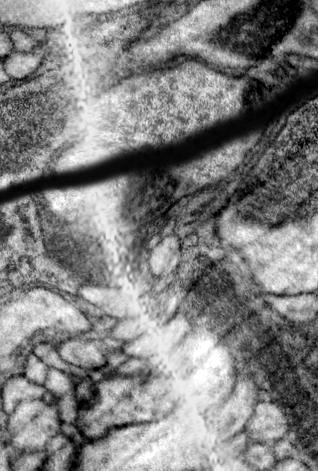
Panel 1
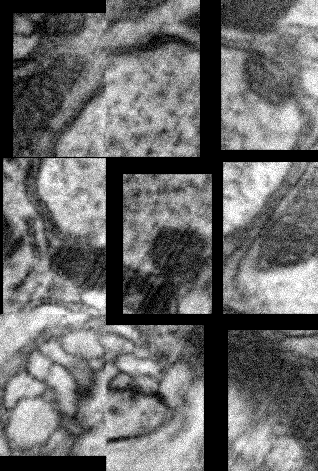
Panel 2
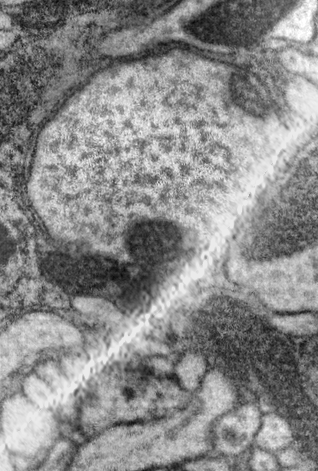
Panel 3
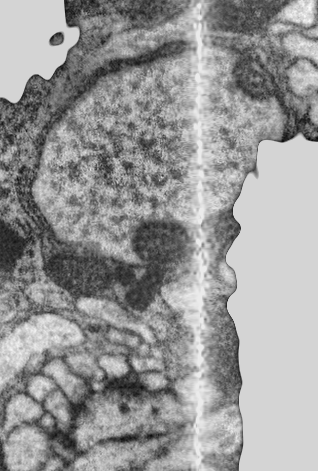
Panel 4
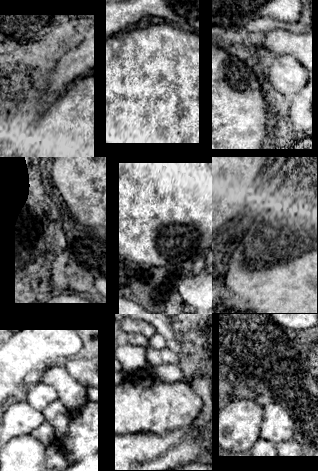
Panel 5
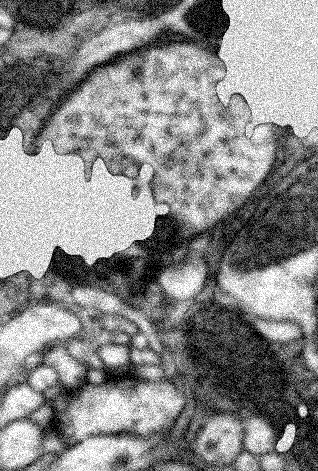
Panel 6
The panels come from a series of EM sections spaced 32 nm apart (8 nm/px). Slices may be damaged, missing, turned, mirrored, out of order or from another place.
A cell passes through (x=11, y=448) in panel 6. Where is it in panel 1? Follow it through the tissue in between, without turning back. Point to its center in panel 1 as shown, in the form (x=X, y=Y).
(x=35, y=422)

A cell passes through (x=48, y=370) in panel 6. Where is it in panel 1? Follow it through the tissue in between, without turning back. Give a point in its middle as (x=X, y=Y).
(x=36, y=370)

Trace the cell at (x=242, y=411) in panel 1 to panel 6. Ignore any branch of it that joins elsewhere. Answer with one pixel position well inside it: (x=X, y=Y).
(x=220, y=441)

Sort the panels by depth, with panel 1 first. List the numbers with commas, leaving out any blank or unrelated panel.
1, 2, 3, 4, 5, 6

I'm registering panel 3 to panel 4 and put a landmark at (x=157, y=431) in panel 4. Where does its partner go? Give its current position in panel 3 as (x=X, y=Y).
(x=162, y=417)

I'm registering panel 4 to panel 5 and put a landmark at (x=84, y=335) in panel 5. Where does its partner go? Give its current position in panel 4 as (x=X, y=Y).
(x=84, y=326)

